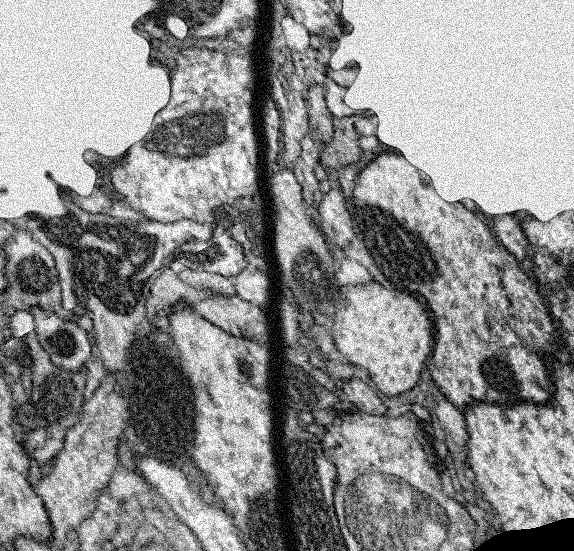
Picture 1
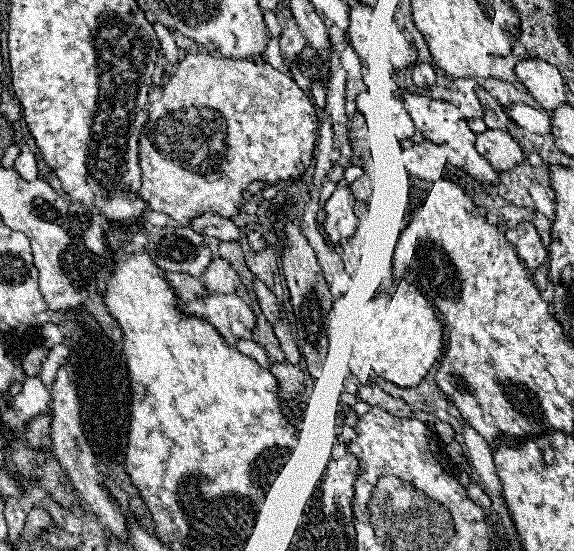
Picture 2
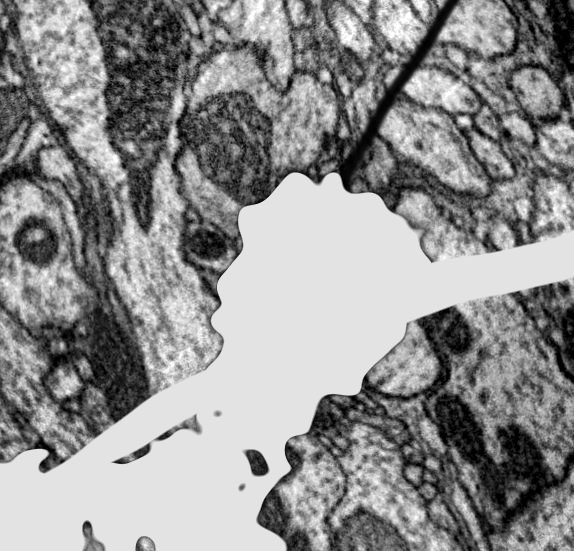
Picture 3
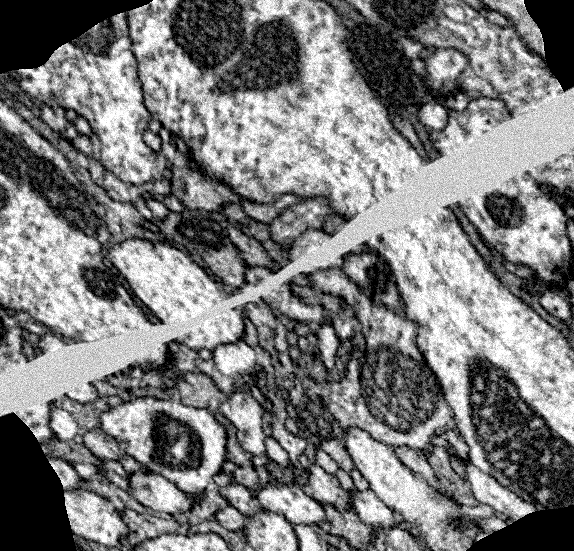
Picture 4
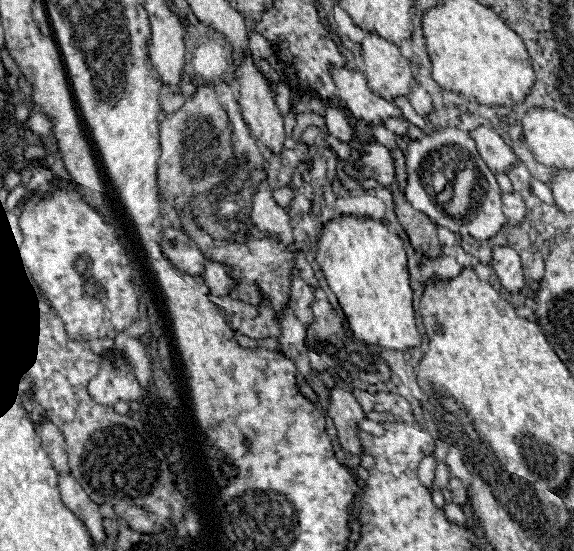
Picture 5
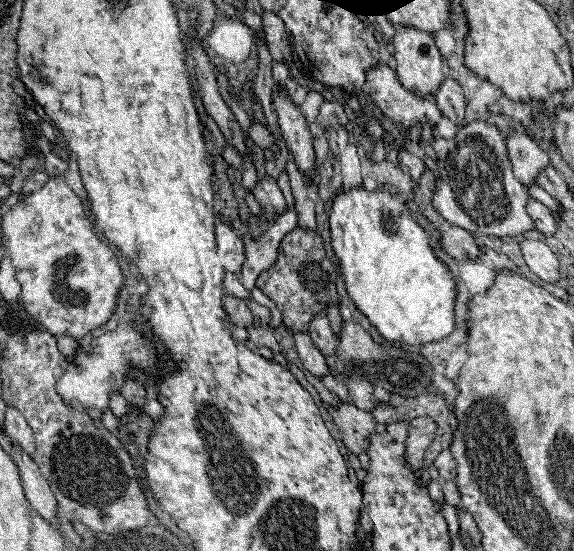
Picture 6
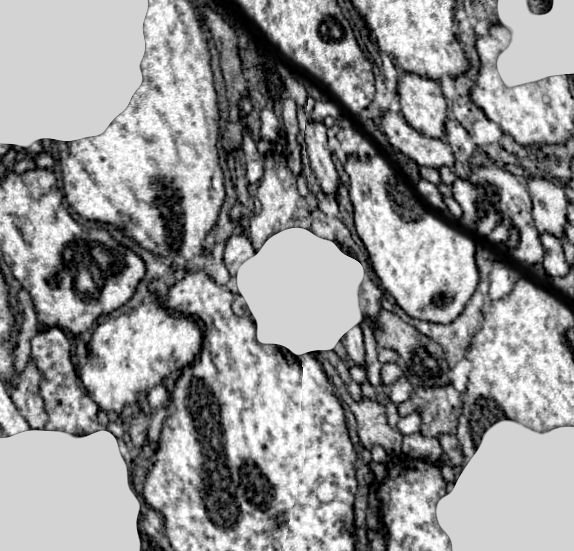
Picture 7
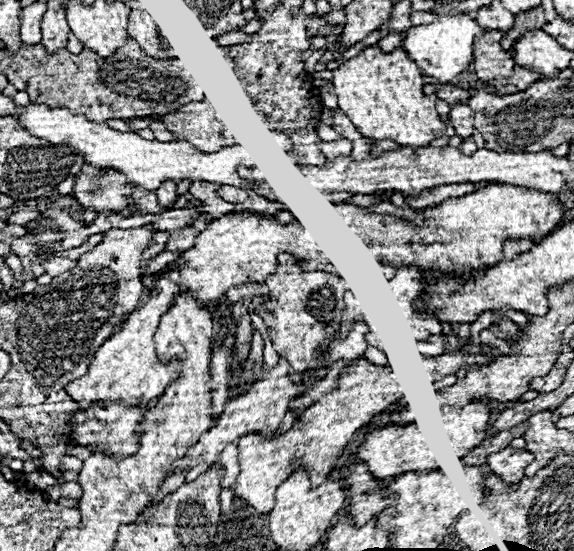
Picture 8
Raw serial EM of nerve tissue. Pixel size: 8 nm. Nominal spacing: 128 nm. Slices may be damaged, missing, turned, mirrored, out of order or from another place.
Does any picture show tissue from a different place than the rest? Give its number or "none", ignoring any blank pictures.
8

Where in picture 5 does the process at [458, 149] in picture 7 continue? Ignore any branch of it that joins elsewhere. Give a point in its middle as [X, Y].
[422, 101]

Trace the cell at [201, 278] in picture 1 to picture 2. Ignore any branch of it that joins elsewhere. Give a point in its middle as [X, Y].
[187, 288]

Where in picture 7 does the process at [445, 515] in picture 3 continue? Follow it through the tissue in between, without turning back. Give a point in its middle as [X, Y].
[451, 445]

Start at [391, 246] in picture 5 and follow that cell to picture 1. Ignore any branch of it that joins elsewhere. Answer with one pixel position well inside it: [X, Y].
[391, 335]

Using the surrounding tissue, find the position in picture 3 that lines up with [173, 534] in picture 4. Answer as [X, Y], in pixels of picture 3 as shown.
[478, 67]

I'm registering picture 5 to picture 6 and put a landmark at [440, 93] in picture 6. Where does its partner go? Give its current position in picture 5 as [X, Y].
[421, 112]

